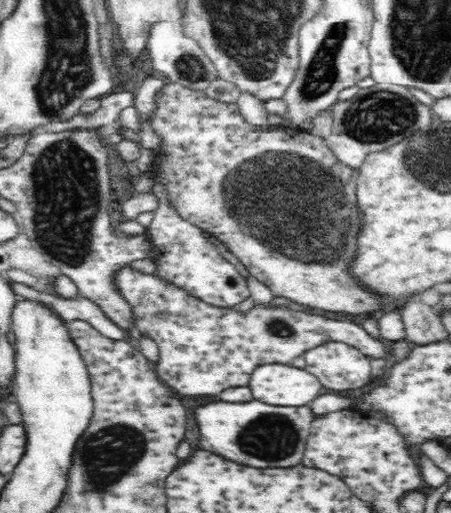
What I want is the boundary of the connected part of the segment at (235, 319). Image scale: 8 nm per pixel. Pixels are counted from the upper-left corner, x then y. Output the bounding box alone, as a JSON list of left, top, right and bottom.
[113,264,388,398]

